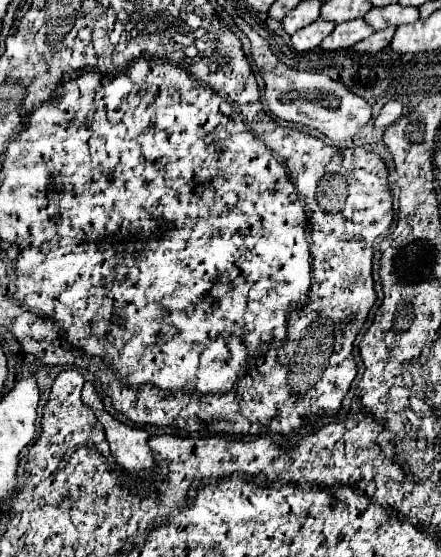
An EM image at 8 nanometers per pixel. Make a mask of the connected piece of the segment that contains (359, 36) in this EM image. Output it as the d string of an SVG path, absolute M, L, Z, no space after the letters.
M352 19L344 21L342 25L336 25L336 29L322 41L322 49L326 51L336 51L336 49L348 49L354 43L370 37L374 29L364 21L364 19Z

